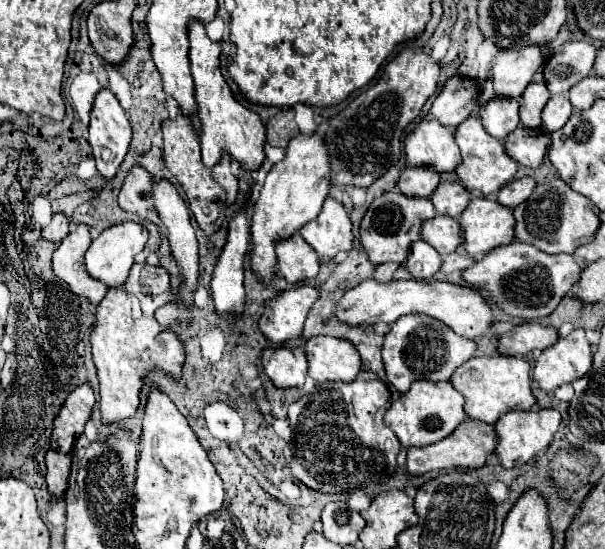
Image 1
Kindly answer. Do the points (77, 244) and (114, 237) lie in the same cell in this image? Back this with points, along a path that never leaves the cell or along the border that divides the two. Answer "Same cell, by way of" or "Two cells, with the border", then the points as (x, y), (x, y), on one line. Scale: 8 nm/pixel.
Two cells, with the border (93, 241), (84, 255), (83, 264), (85, 265), (87, 276), (90, 276), (91, 280), (99, 281), (107, 290)

